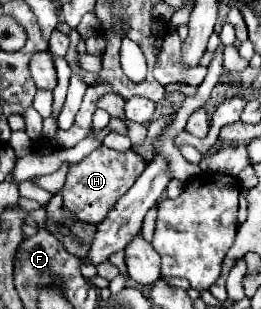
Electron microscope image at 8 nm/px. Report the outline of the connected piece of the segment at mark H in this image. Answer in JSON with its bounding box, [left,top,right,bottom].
[61,146,145,224]

